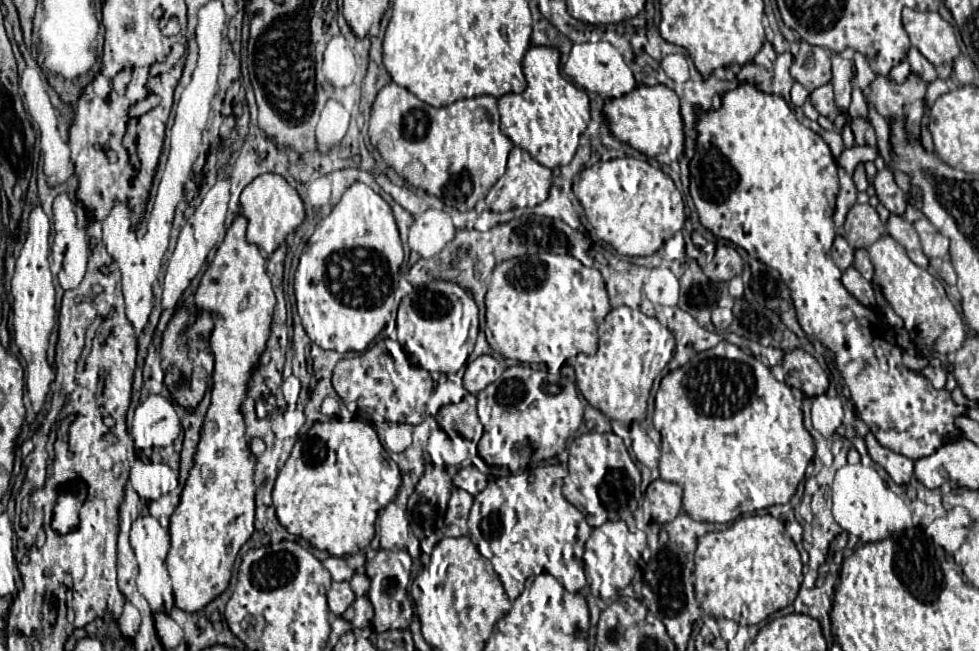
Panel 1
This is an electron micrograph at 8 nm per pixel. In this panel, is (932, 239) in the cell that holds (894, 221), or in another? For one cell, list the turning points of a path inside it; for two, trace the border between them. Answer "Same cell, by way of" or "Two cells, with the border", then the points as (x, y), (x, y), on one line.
Two cells, with the border (913, 223), (915, 231), (917, 231), (918, 233), (923, 248), (923, 253), (925, 253), (925, 255), (932, 262)

